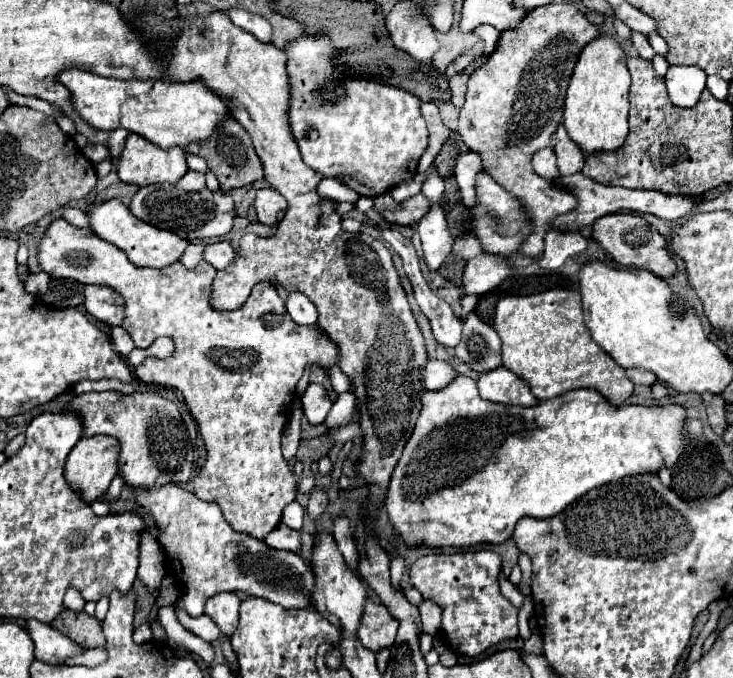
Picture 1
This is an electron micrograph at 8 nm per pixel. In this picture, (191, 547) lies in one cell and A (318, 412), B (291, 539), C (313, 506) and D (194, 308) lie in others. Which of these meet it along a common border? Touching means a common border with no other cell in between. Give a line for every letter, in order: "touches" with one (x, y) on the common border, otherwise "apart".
A: apart
B: touches (279, 548)
C: apart
D: touches (225, 518)

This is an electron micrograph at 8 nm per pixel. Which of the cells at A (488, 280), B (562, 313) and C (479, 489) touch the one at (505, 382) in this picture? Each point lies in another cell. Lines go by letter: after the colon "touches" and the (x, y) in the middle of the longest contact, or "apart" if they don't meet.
A: apart
B: touches (523, 380)
C: touches (499, 402)

